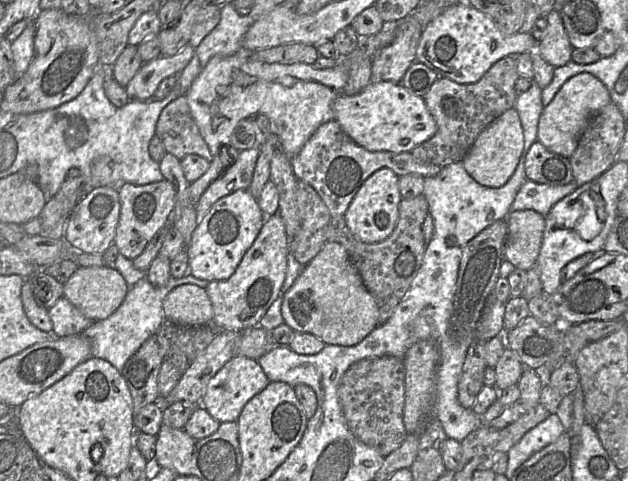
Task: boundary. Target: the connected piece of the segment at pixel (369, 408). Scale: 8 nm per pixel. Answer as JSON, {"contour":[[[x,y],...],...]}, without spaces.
{"contour":[[[383,356],[362,359],[352,364],[343,374],[338,385],[338,401],[348,428],[358,440],[378,451],[383,457],[396,450],[408,435],[403,422],[404,381],[405,369],[403,360],[393,356]]]}

